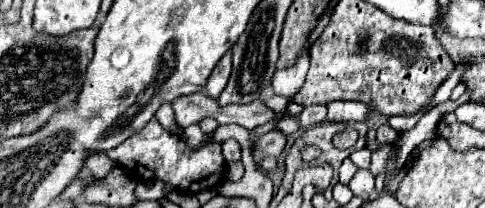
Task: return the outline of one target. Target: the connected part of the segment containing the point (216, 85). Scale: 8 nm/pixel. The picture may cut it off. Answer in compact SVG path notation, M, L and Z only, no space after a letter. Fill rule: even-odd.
M228 51L228 53L218 61L218 65L214 67L212 75L208 77L208 83L206 83L208 95L212 95L214 99L218 99L218 95L220 95L222 89L224 89L224 85L228 83L230 71L232 71L232 53Z

